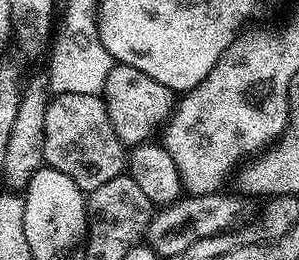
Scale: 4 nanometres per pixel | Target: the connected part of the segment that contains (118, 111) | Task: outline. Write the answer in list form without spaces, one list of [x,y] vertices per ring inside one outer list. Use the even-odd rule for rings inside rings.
[[[116,63],[110,69],[102,90],[102,98],[110,123],[114,125],[114,133],[118,133],[118,137],[128,149],[149,142],[155,136],[152,135],[155,131],[157,134],[162,120],[174,110],[174,92],[170,88],[158,85],[154,77],[146,77],[146,73],[125,63]]]

